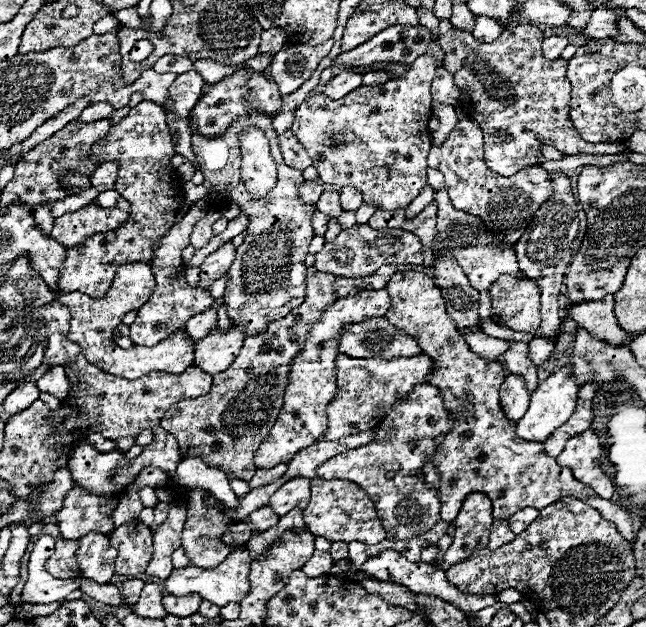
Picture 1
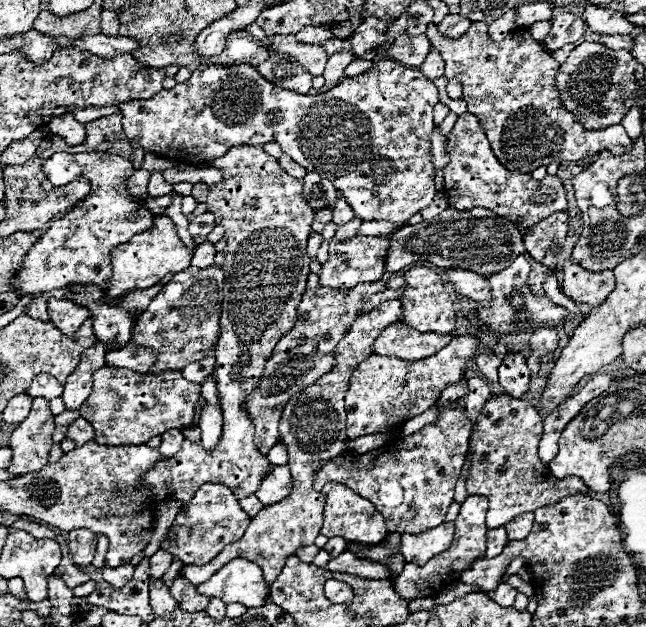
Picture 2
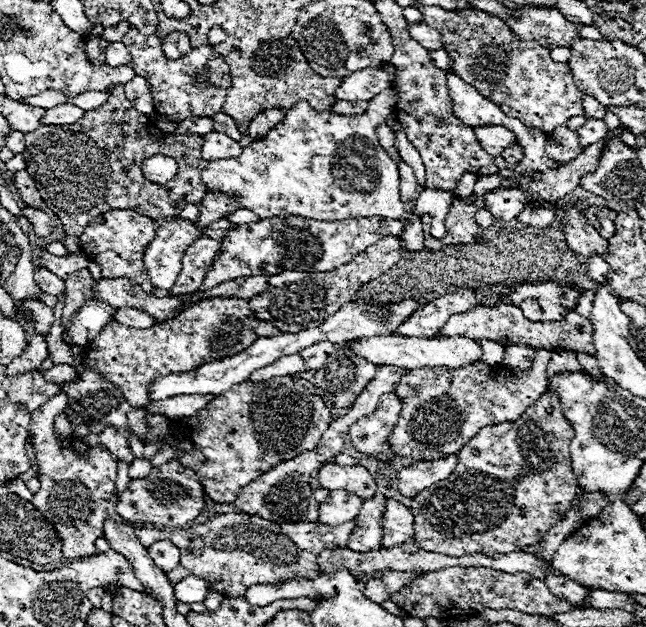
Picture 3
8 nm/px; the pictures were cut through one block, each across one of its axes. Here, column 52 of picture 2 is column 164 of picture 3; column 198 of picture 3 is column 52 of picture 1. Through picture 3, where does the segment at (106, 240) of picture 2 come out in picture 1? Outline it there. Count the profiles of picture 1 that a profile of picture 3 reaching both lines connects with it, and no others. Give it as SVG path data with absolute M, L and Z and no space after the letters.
M88 204L76 212L56 218L52 228L52 238L58 240L64 248L72 248L80 244L86 236L110 232L124 222L126 222L126 212L118 208L100 208L96 204Z

